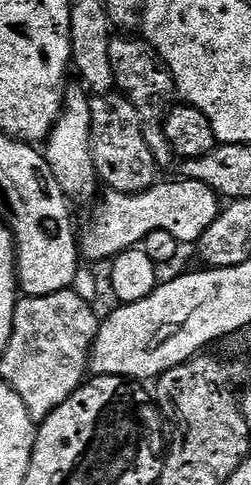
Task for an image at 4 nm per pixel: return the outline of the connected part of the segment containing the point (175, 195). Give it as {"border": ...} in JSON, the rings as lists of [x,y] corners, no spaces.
{"border":[[[175,178],[171,184],[155,183],[153,187],[145,189],[140,193],[118,193],[107,191],[107,196],[95,206],[90,212],[90,221],[80,228],[80,252],[83,257],[90,260],[113,261],[114,257],[129,248],[141,245],[145,236],[153,231],[168,231],[178,240],[179,245],[197,245],[198,240],[212,226],[212,222],[218,217],[220,211],[220,197],[203,182]]]}

